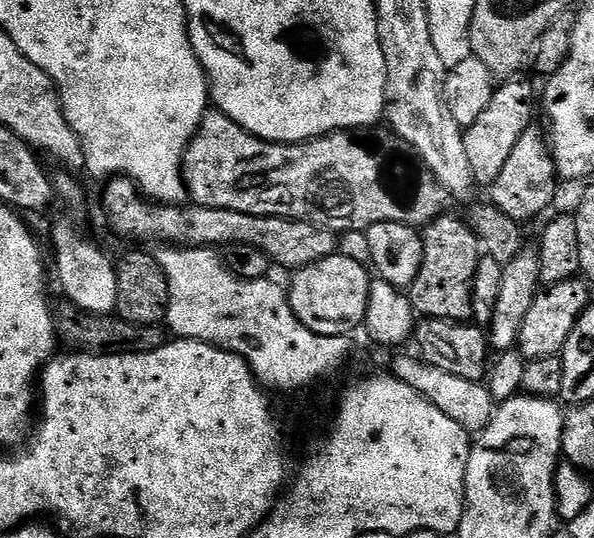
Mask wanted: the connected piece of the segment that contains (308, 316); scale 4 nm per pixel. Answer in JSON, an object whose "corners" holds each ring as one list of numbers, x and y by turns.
{"corners":[[334,254,292,273,293,281,287,284,289,305,294,314,311,330,320,336,343,336,360,329,367,314,367,294,371,283,370,269,364,264]]}

